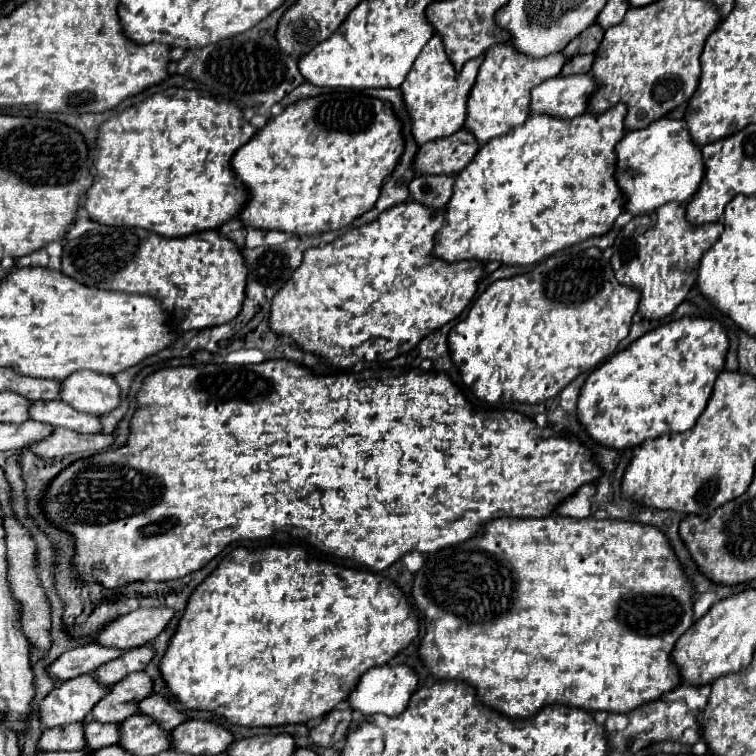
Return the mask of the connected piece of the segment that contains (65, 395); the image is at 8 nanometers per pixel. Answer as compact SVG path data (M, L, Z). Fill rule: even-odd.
M81 370L59 384L59 398L79 412L101 416L119 404L119 386L109 374Z

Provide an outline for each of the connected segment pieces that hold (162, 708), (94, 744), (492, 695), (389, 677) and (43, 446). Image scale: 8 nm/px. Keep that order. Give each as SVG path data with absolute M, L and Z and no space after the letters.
M151 694L151 696L147 696L145 700L137 702L137 710L139 710L141 714L153 718L153 720L159 724L159 728L163 728L163 730L167 730L167 732L173 730L177 724L185 722L185 716L183 716L179 710L175 710L175 708L173 708L163 696L159 696L159 694Z
M95 720L85 722L83 736L85 736L87 748L101 748L105 744L113 746L117 744L117 724L101 724Z
M551 514L547 518L495 518L483 524L483 530L457 544L425 556L425 564L413 578L411 598L417 610L439 610L437 620L425 624L425 636L419 644L419 658L423 666L439 680L461 680L475 688L477 698L487 708L493 708L509 718L529 718L537 710L549 704L565 704L573 708L605 710L605 712L629 712L637 704L657 700L661 694L673 690L679 684L679 672L671 664L669 654L677 638L693 624L693 588L685 578L677 556L669 548L663 532L643 524L623 520L597 520L589 518L565 518Z
M397 664L397 666L377 666L371 668L369 672L365 672L359 678L359 684L351 690L351 694L347 696L347 702L353 710L361 712L361 714L385 714L385 716L397 716L405 710L405 704L409 702L409 696L415 692L417 686L417 676L415 672L405 666L405 664Z
M53 428L53 432L29 446L29 450L41 458L57 458L77 452L99 452L113 442L105 434L81 434L65 428Z

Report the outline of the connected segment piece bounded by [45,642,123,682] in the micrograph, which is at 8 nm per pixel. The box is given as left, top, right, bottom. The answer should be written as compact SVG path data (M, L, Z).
M89 642L85 646L77 646L65 654L61 654L53 664L45 668L47 676L55 682L65 682L69 678L77 678L81 674L91 674L95 668L105 664L107 660L119 658L123 650L117 648L103 648L95 642Z

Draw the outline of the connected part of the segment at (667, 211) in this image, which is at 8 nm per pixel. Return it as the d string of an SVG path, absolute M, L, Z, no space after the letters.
M665 204L665 208L659 208L657 216L653 220L631 220L627 226L621 228L621 232L615 238L613 244L613 256L611 256L611 268L615 272L615 278L619 284L635 288L641 294L639 300L639 314L643 320L661 320L669 316L687 296L687 292L695 284L695 270L701 260L701 256L717 242L717 238L723 232L723 224L703 224L701 228L689 228L689 222L685 220L685 206L683 204Z

